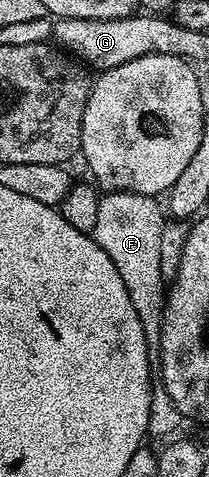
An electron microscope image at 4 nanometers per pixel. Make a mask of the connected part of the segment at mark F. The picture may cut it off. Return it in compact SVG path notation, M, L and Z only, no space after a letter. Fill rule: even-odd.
M105 192L99 202L99 215L95 218L95 230L91 235L99 247L107 250L107 258L115 262L115 270L119 270L119 278L123 278L127 294L131 294L131 306L135 306L135 314L139 314L139 323L143 326L143 334L147 338L149 379L153 386L151 414L147 418L148 435L169 438L176 433L173 431L183 424L183 417L179 406L171 402L171 394L167 394L165 383L161 380L161 323L165 309L167 280L160 274L163 208L157 203L154 197L144 196L138 192Z

